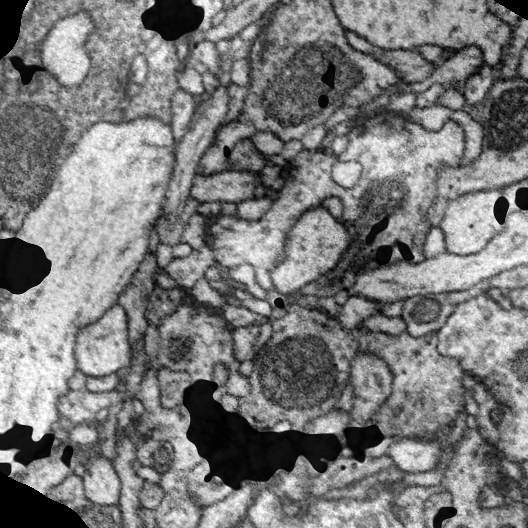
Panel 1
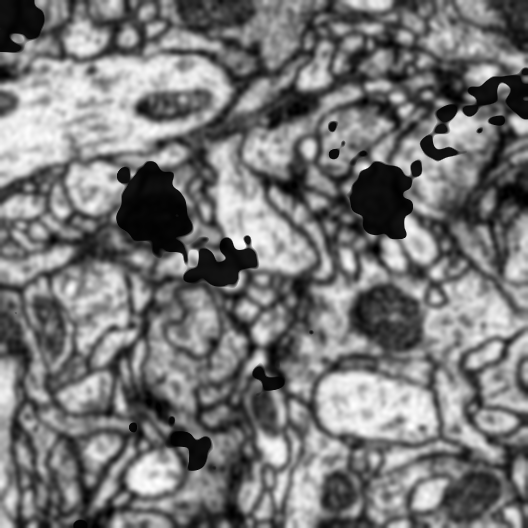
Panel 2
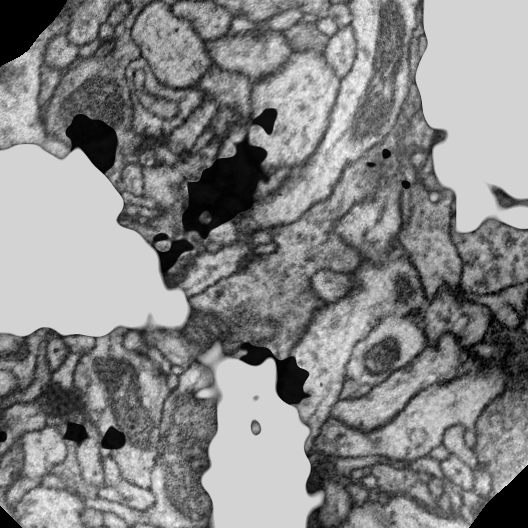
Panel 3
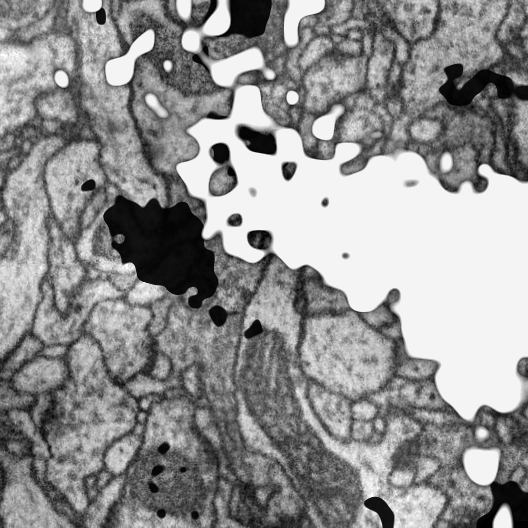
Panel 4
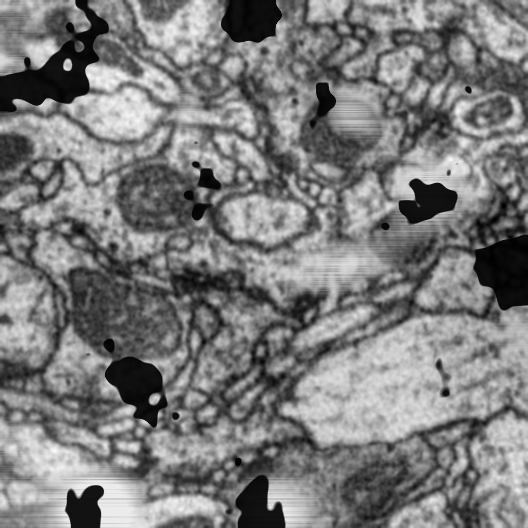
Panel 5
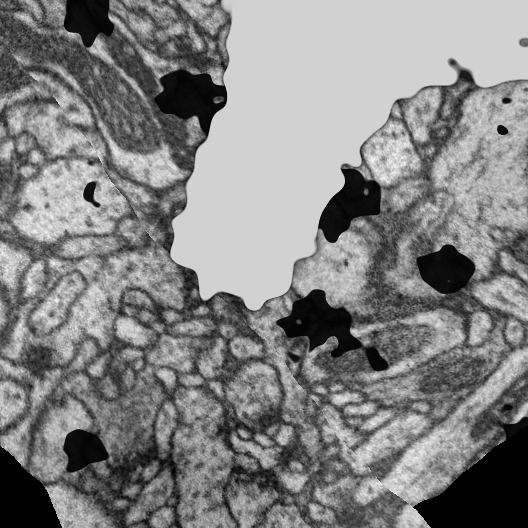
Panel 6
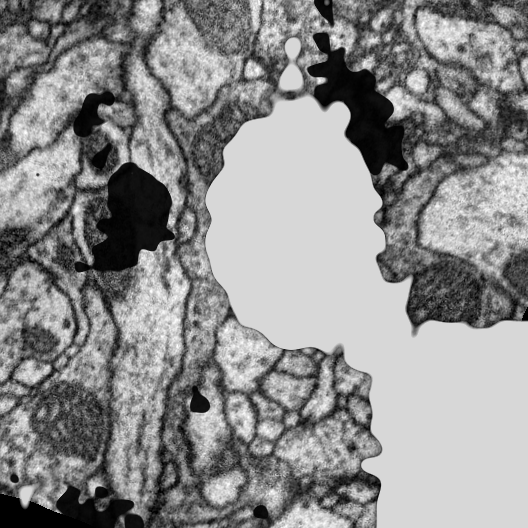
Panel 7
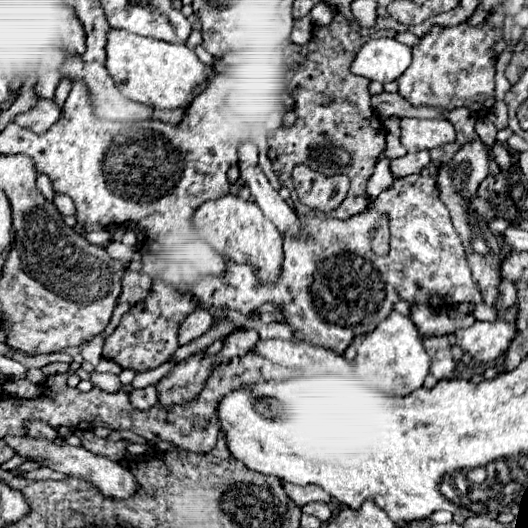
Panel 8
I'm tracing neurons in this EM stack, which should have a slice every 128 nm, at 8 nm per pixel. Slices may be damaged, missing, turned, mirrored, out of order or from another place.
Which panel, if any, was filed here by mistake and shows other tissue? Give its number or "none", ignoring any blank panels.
none

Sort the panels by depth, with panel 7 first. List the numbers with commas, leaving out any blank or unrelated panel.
7, 3, 4, 6, 2, 8, 5, 1

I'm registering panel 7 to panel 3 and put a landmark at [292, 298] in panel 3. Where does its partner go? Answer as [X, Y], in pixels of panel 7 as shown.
[197, 205]

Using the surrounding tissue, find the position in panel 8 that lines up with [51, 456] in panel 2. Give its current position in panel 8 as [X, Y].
[479, 93]

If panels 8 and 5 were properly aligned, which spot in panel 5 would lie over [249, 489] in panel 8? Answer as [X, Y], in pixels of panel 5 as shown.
[374, 456]

